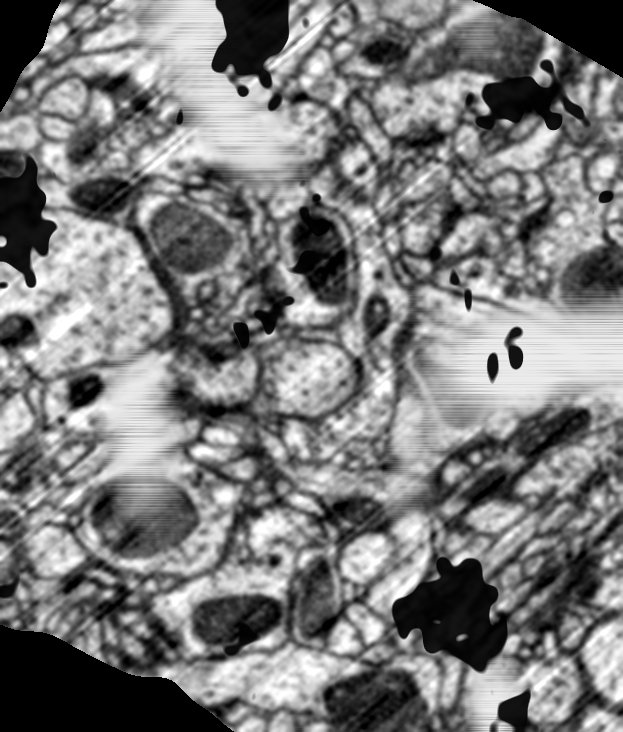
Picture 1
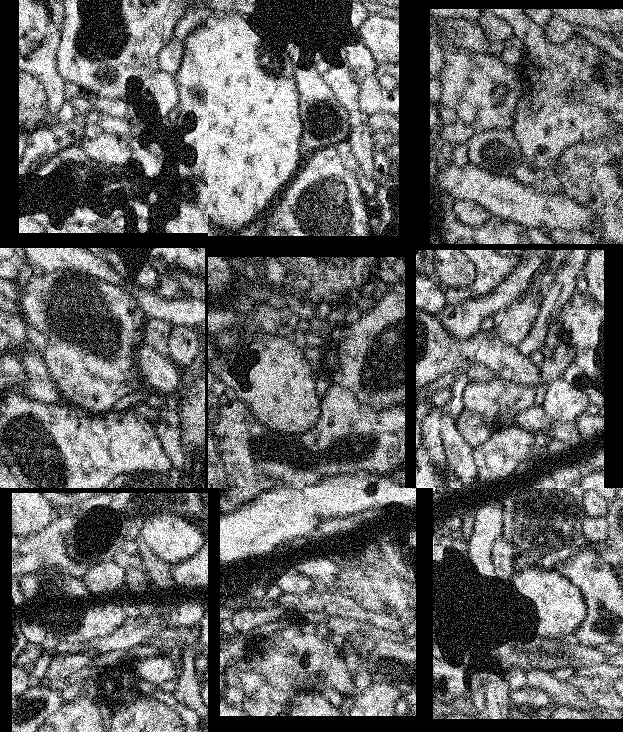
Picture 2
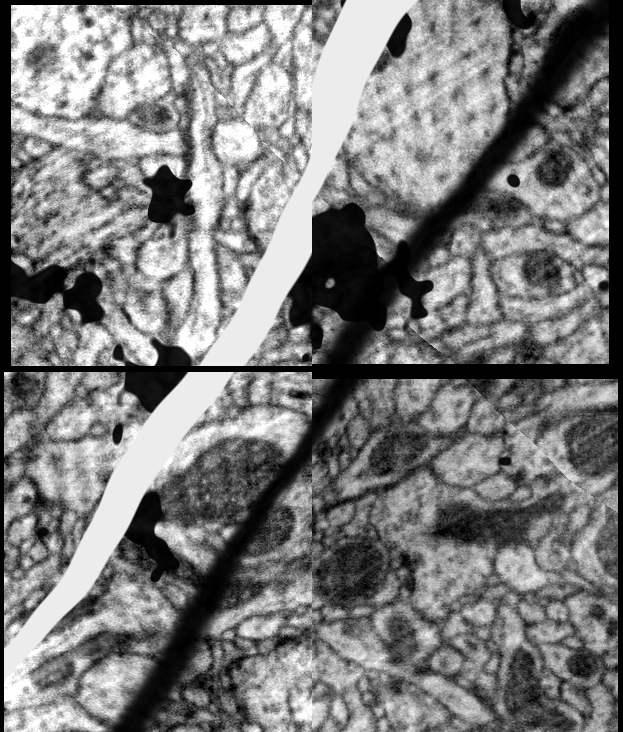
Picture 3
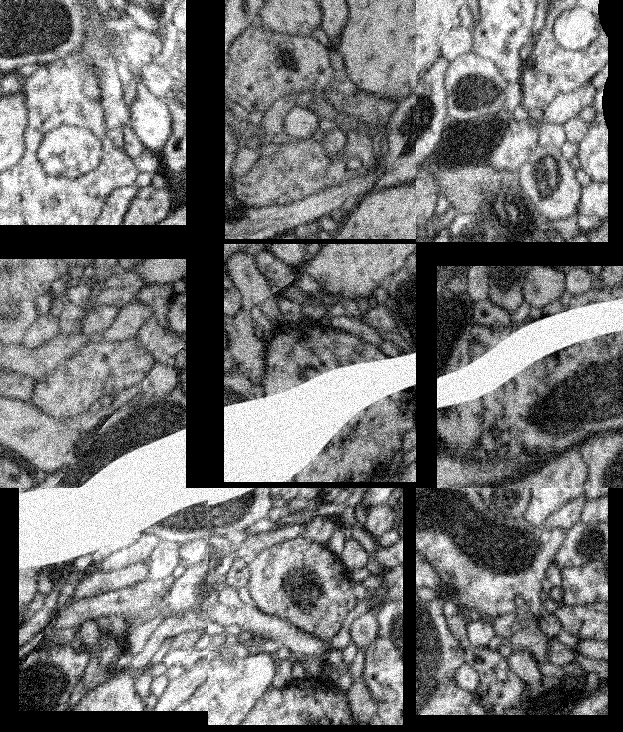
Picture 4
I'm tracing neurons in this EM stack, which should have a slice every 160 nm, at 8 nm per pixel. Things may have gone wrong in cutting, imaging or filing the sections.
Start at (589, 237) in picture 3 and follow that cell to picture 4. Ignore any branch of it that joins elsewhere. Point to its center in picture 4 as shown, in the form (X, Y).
(601, 200)

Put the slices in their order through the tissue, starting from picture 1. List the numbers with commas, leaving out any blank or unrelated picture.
1, 2, 3, 4

